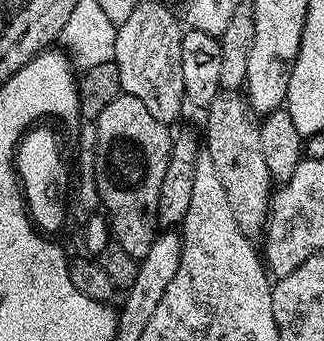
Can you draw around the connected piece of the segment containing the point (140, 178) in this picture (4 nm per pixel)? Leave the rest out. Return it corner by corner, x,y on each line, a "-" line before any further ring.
124,93
115,96
99,113
95,122
97,197
103,211
105,207
104,214
107,216
112,242
120,245
123,253
131,253
131,257
139,261
147,257
159,234
159,189
163,186
163,173
167,173
173,135
166,124
160,123
151,115
147,105
143,105
139,97

